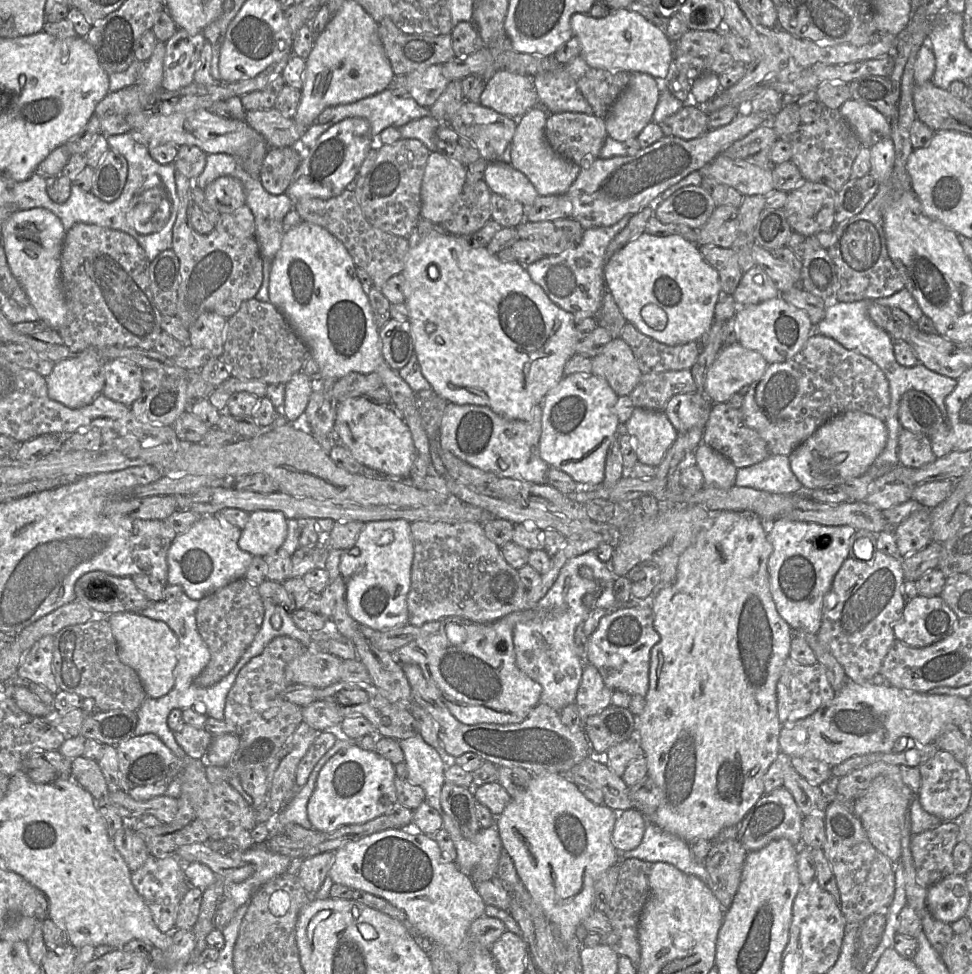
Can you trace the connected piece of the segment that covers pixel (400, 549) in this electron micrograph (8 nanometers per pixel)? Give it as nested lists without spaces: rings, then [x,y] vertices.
[[[404,519],[366,522],[354,546],[343,550],[339,570],[346,586],[347,611],[360,625],[385,631],[409,623],[407,595],[414,556],[410,526]]]

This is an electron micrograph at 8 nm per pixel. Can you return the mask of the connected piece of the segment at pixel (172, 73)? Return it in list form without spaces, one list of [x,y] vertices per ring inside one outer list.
[[[178,28],[165,42],[162,89],[175,91],[193,82],[205,41],[202,32],[191,35]]]

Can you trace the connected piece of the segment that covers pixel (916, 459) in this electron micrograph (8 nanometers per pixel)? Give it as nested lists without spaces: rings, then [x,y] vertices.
[[[904,428],[898,437],[897,453],[899,463],[906,467],[921,468],[937,459],[929,437]]]

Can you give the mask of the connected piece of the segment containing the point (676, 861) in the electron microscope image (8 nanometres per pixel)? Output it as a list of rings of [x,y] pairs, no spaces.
[[[651,822],[647,824],[642,841],[639,846],[630,851],[620,852],[620,854],[625,860],[637,858],[650,863],[665,862],[668,864],[672,864],[686,874],[697,876],[705,884],[711,887],[711,878],[707,872],[704,862],[699,862],[695,859],[690,850],[689,844],[683,839],[661,830],[659,827]]]

